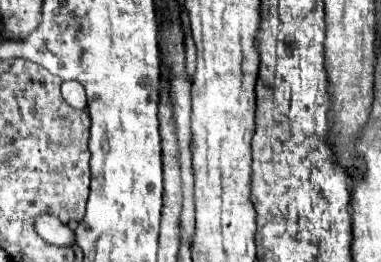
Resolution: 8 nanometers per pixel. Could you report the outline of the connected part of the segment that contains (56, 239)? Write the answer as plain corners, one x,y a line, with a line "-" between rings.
41,214
35,218
35,232
53,246
73,246
75,244
73,230
67,224
63,224
59,218
49,216
49,214

